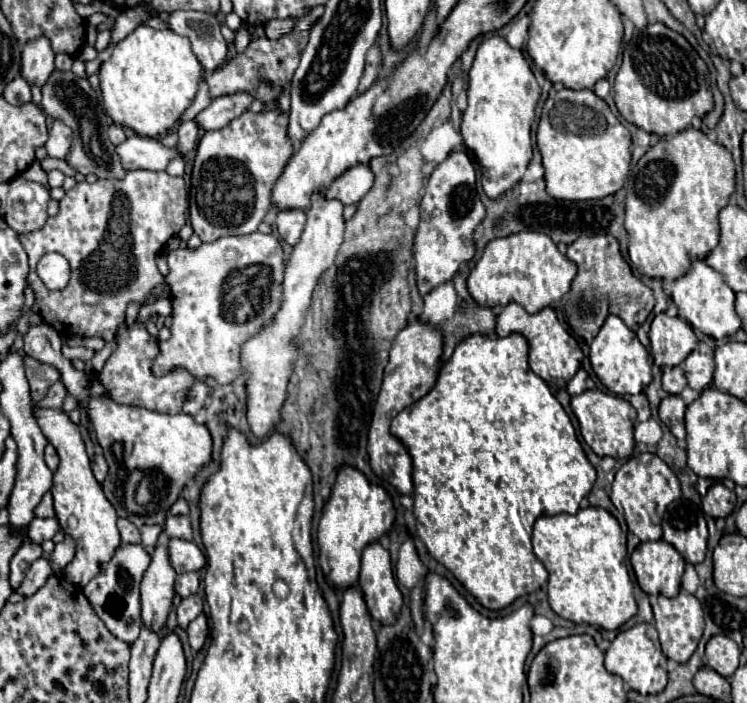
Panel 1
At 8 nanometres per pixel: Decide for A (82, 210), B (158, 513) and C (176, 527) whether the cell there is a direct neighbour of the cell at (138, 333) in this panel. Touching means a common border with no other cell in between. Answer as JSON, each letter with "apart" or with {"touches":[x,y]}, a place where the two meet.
{"A":{"touches":[117,329]},"B":{"touches":[140,406]},"C":"apart"}

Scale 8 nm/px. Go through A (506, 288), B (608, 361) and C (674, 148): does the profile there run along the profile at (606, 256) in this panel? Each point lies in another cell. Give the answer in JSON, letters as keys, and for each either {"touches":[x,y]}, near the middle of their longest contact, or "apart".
{"A":{"touches":[573,277]},"B":{"touches":[605,320]},"C":{"touches":[635,270]}}

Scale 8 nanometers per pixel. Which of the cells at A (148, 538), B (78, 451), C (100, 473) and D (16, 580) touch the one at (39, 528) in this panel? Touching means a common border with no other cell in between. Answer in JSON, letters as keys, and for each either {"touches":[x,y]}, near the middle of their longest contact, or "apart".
{"A":"apart","B":{"touches":[58,523]},"C":"apart","D":{"touches":[32,542]}}

